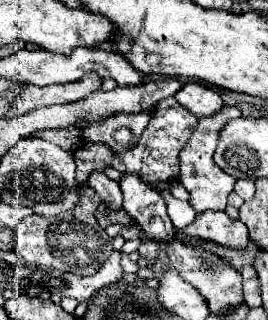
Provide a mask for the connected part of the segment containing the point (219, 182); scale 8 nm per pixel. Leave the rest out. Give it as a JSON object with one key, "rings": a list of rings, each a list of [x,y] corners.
{"rings":[[[221,108],[217,114],[207,116],[207,118],[199,118],[197,126],[191,134],[191,138],[185,142],[185,146],[179,152],[179,162],[181,162],[181,172],[179,172],[179,180],[181,184],[189,190],[191,194],[191,206],[197,210],[197,214],[207,212],[207,210],[225,210],[227,206],[227,196],[233,192],[233,184],[235,178],[225,174],[215,162],[213,162],[213,154],[215,154],[215,146],[217,146],[217,132],[221,130],[221,126],[225,126],[225,122],[239,118],[241,110],[239,108]]]}

